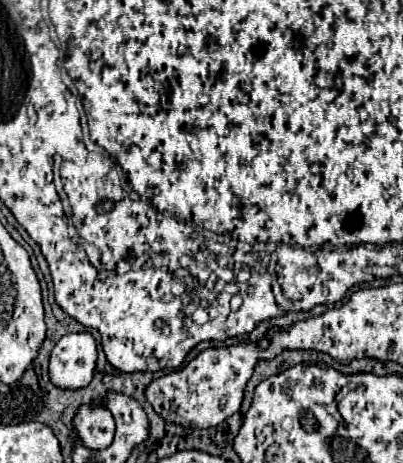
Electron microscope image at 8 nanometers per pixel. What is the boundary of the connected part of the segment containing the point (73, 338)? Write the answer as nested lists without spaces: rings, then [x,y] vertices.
[[[90,333],[64,335],[50,353],[50,381],[60,389],[82,389],[92,381],[96,341]]]

